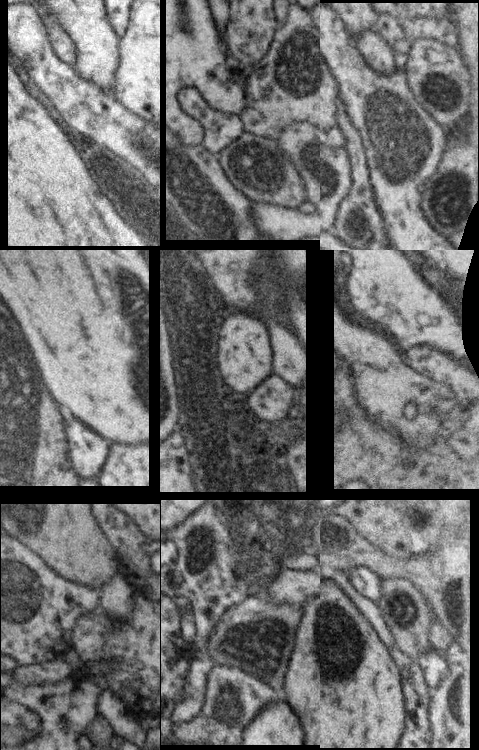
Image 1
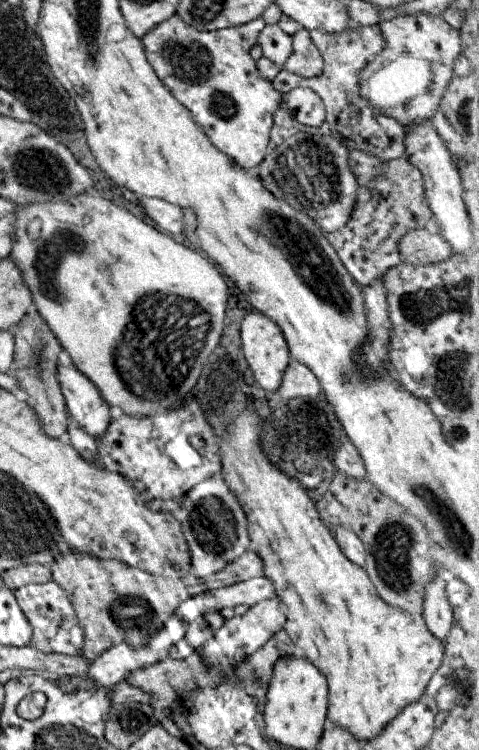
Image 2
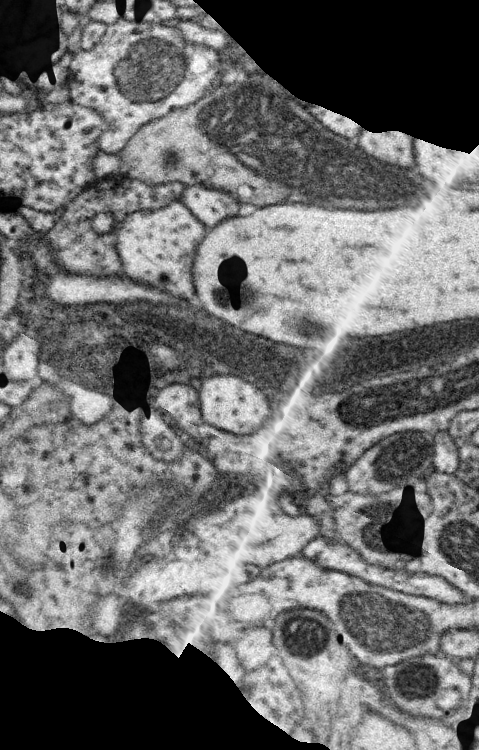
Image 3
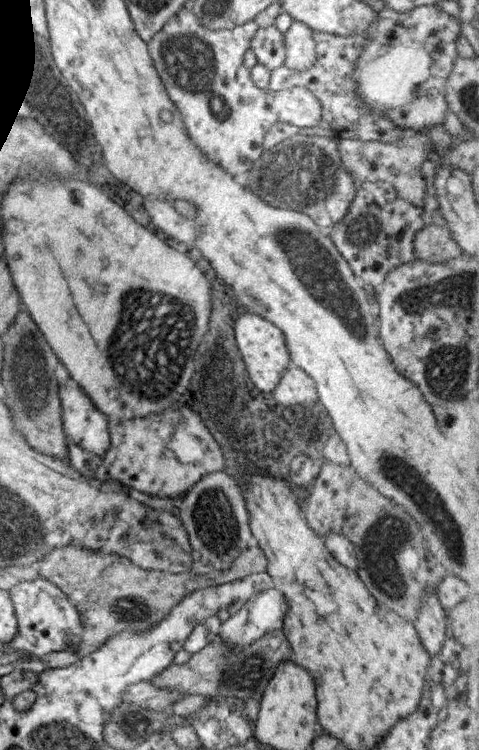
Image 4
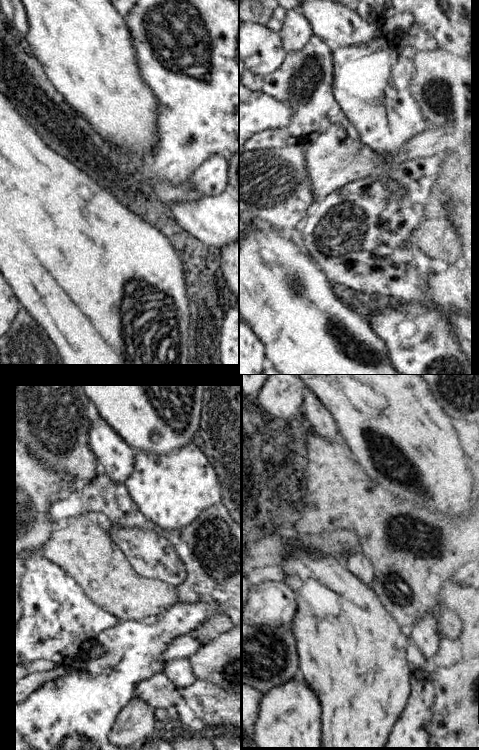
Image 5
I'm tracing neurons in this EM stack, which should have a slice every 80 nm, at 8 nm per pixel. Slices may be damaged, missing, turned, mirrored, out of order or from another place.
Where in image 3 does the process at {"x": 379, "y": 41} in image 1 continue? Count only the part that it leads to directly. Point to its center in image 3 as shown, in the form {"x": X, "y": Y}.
{"x": 459, "y": 642}

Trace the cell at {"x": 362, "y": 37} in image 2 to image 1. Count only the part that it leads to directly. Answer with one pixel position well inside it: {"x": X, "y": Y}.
{"x": 300, "y": 79}

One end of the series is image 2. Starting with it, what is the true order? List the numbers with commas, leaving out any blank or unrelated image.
2, 4, 5, 1, 3

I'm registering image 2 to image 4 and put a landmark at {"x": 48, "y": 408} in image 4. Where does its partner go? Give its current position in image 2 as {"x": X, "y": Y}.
{"x": 50, "y": 400}

